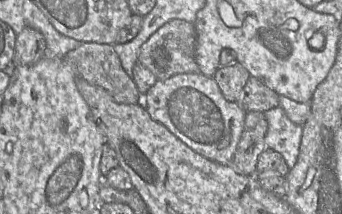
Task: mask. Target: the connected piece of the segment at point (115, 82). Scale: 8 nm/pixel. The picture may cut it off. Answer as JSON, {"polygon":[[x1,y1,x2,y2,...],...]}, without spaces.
{"polygon":[[85,42,63,57,77,76,104,88,118,102,141,103,142,95,123,69,113,44]]}

